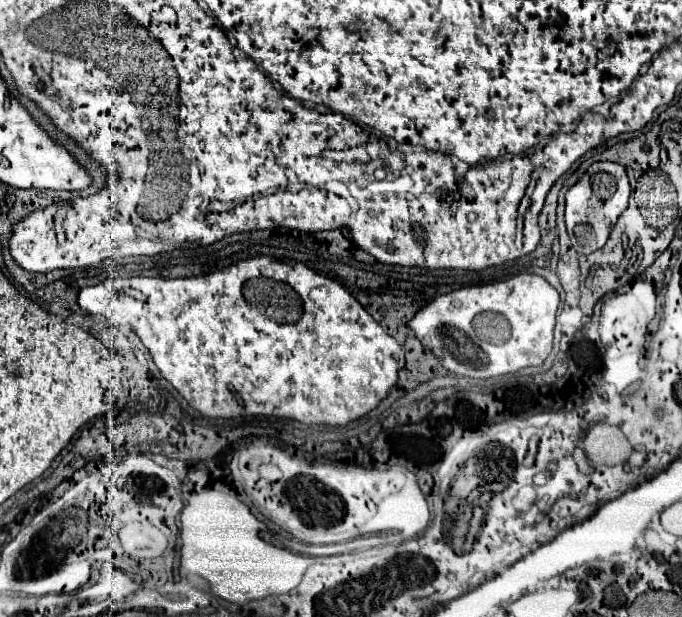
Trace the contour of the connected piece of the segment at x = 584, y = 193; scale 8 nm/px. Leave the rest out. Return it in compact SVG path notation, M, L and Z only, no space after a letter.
M598 161L590 165L582 179L574 187L570 187L570 191L566 193L566 229L572 239L572 247L578 253L588 255L606 245L612 225L628 207L630 193L632 191L624 167L610 161Z

